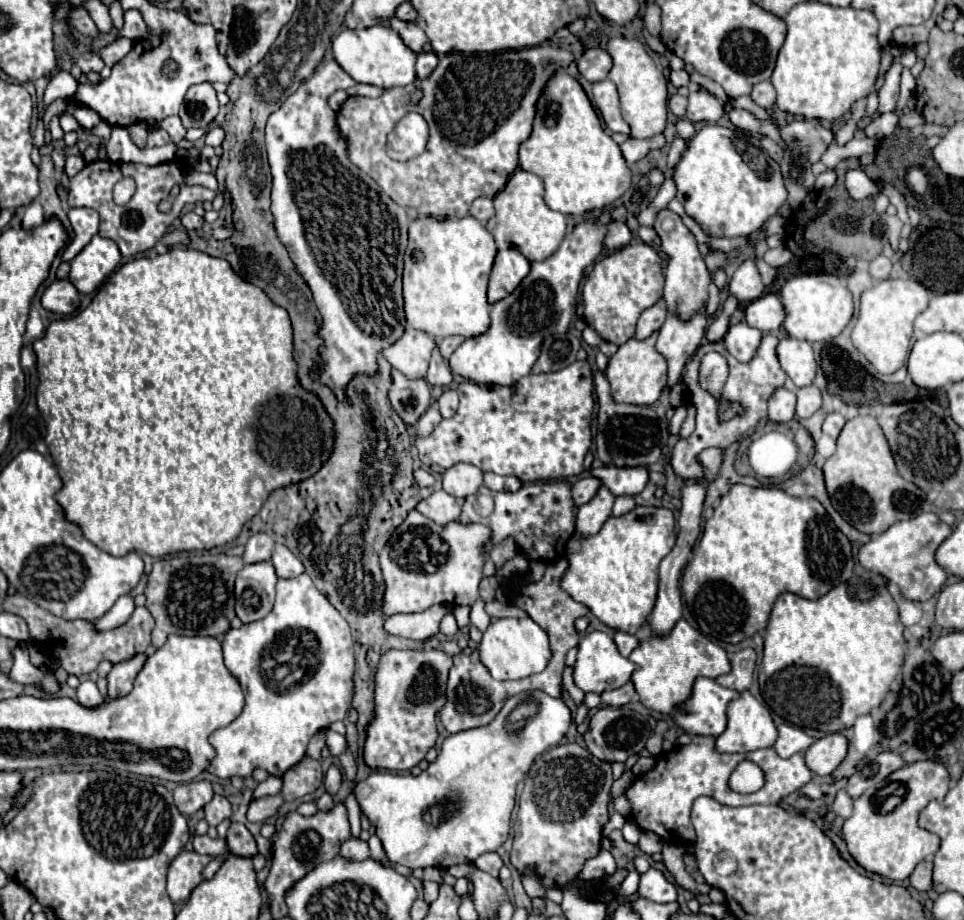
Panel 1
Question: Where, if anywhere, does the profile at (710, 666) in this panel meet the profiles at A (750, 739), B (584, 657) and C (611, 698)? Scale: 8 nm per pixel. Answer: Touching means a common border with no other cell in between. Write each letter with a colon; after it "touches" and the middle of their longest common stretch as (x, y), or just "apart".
A: apart
B: touches (634, 669)
C: touches (634, 688)

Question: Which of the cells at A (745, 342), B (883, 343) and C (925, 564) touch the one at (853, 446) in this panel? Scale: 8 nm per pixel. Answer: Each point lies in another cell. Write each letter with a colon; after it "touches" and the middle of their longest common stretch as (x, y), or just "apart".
A: apart
B: apart
C: touches (895, 523)

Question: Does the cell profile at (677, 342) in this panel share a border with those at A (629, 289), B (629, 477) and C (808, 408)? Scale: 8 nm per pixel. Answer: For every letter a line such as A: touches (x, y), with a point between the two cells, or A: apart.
A: apart
B: apart
C: apart

